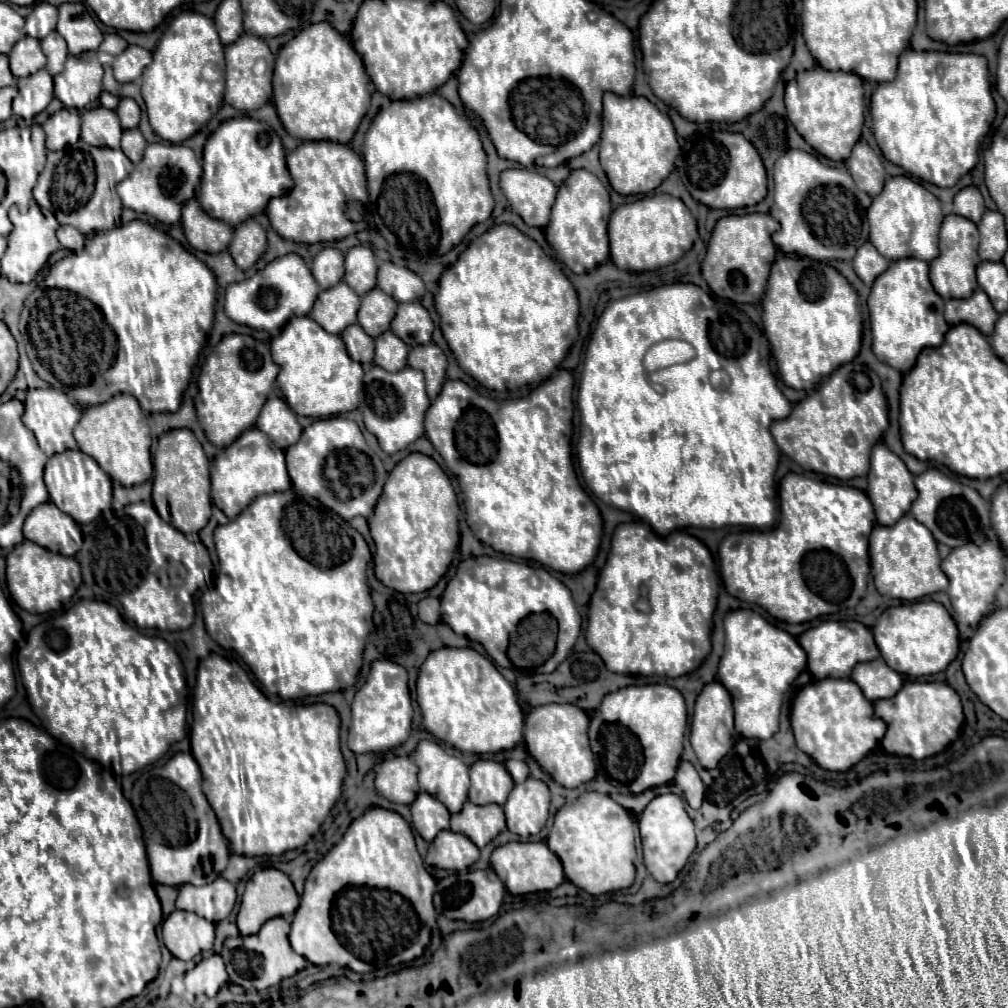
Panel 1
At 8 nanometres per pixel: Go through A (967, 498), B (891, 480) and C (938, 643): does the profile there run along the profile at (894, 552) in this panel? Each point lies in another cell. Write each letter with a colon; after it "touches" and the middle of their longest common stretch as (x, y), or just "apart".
A: touches (925, 526)
B: touches (893, 523)
C: touches (916, 600)

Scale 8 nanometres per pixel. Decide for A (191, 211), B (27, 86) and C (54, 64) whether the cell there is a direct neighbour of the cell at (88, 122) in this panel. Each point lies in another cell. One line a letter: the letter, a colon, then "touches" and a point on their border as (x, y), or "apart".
A: apart
B: apart
C: apart

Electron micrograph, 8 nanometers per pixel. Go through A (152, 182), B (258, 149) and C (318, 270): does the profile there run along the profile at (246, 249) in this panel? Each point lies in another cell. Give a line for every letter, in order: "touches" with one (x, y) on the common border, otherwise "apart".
A: apart
B: touches (243, 221)
C: apart

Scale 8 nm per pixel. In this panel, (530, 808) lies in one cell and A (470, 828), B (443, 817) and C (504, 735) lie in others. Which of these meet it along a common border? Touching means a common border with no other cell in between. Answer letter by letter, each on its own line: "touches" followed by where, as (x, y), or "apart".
A: touches (504, 815)
B: apart
C: apart

